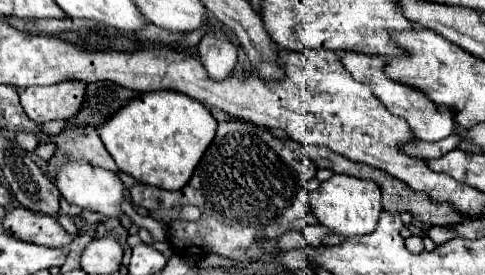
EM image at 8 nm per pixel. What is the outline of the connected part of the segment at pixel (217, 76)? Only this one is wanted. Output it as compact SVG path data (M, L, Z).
M212 30L198 44L198 58L212 80L226 80L236 66L236 48L220 30Z

